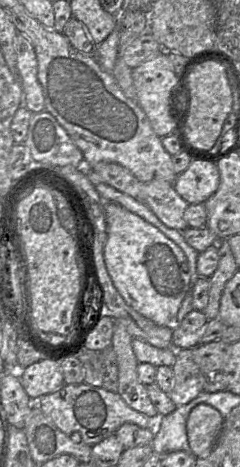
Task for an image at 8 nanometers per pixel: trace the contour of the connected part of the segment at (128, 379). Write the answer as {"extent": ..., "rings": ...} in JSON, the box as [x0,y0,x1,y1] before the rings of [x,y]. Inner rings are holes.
{"extent":[111,319,159,419],"rings":[[[114,319],[114,331],[111,347],[117,356],[118,389],[117,393],[132,409],[141,412],[152,419],[159,418],[156,407],[151,402],[146,386],[140,382],[137,375],[138,360],[132,347],[133,337],[122,322]]]}

